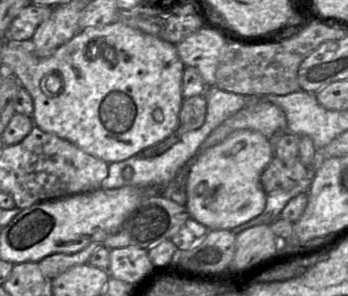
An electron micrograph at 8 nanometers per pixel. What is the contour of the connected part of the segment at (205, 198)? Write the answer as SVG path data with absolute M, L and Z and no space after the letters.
M251 129L236 130L219 144L200 151L190 163L186 183L185 207L190 218L208 230L232 230L259 216L267 201L261 175L273 157L271 140Z

